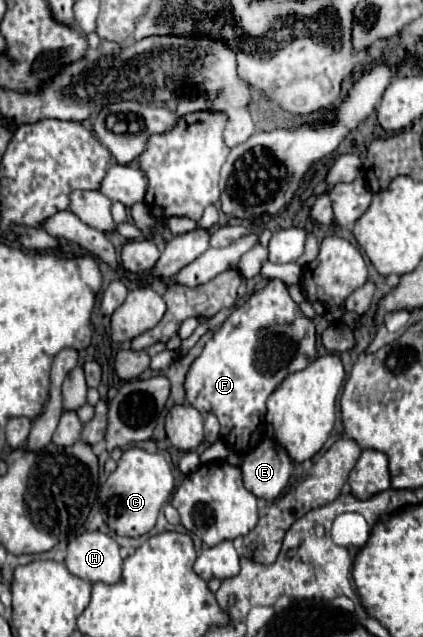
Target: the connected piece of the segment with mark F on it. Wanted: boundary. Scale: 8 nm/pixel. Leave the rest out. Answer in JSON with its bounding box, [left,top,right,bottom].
[185,280,317,454]

